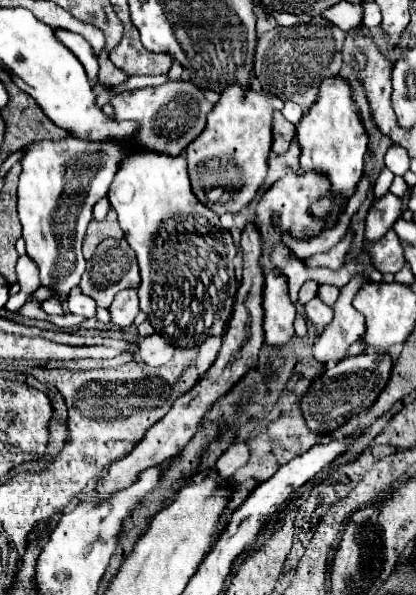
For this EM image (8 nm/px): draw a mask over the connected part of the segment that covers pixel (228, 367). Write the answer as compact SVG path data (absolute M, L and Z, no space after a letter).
M248 225L242 233L242 255L244 255L244 277L242 283L238 287L236 293L236 303L234 303L234 313L232 319L228 323L226 335L224 335L224 343L222 349L216 357L216 361L212 363L212 367L200 377L200 381L182 397L178 397L172 405L172 409L158 421L154 423L144 437L138 441L138 445L132 449L132 453L128 453L122 461L116 461L108 467L106 475L102 475L96 481L98 493L102 493L102 497L106 497L106 493L118 493L118 489L126 489L126 485L134 483L134 477L138 477L138 473L142 473L142 469L150 469L154 465L160 465L162 461L174 457L174 453L178 453L178 449L184 449L186 443L194 437L200 419L204 417L204 413L210 409L210 405L220 399L232 385L236 385L236 381L250 369L256 365L258 361L258 351L264 343L264 333L262 333L262 291L264 291L264 273L258 265L258 259L262 255L262 245L260 245L260 233L256 229L256 225Z

